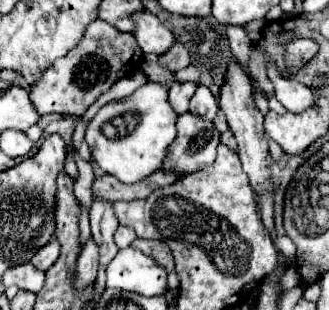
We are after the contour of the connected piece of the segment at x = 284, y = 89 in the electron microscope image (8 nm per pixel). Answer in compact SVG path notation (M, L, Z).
M267 62L267 76L275 88L275 98L289 110L289 112L303 112L305 108L313 106L313 94L311 90L285 76L275 62Z

